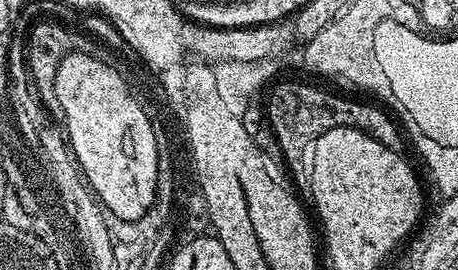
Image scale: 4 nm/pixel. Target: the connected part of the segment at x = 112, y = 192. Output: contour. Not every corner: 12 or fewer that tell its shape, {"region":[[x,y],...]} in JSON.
{"region":[[63,56],[55,96],[96,200],[139,220],[157,200],[155,135],[114,65]]}

